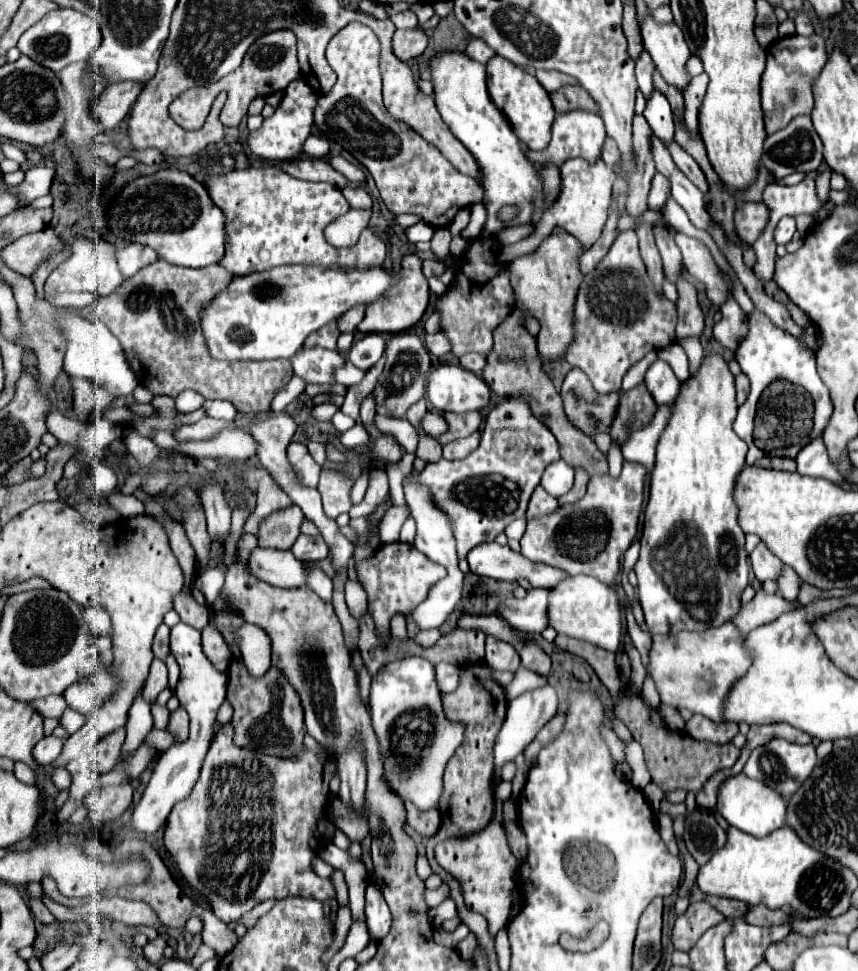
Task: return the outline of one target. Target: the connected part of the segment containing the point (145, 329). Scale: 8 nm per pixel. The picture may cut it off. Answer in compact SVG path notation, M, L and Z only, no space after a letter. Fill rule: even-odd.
M157 261L123 281L111 295L99 297L89 309L83 309L83 315L109 327L109 331L119 339L131 369L139 377L139 383L151 389L155 395L177 397L183 389L193 389L205 399L225 399L241 413L269 411L275 389L293 377L289 361L217 361L211 359L209 351L205 349L205 335L201 335L201 311L205 305L209 305L209 301L213 301L213 297L217 297L217 293L221 293L221 289L225 289L225 285L229 285L229 281L233 281L233 275L221 265L189 269Z

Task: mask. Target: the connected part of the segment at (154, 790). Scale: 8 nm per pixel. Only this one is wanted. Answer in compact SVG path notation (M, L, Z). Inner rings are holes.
M183 621L171 627L171 653L175 655L181 667L181 677L179 677L175 695L181 707L189 713L191 731L189 731L187 741L179 745L171 745L167 751L159 755L155 763L151 781L131 815L131 831L139 837L153 835L165 823L171 807L191 793L201 773L201 765L209 749L209 743L211 743L211 727L217 717L217 709L225 701L225 691L227 691L227 675L213 669L213 665L207 661L205 653L201 651L201 631L197 631L191 625L185 625Z

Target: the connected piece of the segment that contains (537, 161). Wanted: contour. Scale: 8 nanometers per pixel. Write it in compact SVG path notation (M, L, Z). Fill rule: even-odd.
M575 109L575 111L569 111L569 113L557 115L555 123L553 123L553 139L551 139L549 147L545 151L541 151L541 153L535 153L535 151L527 149L527 157L531 159L531 163L535 167L537 165L541 167L541 165L547 165L547 163L559 167L561 163L565 163L571 157L583 157L583 159L593 163L601 155L603 141L605 141L605 127L603 127L601 117L595 115L595 113L589 113L589 111Z

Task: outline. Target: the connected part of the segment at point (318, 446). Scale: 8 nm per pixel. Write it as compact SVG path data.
M309 443L307 447L309 447L309 453L315 457L315 461L319 465L323 465L327 461L327 447L325 447L325 443Z

